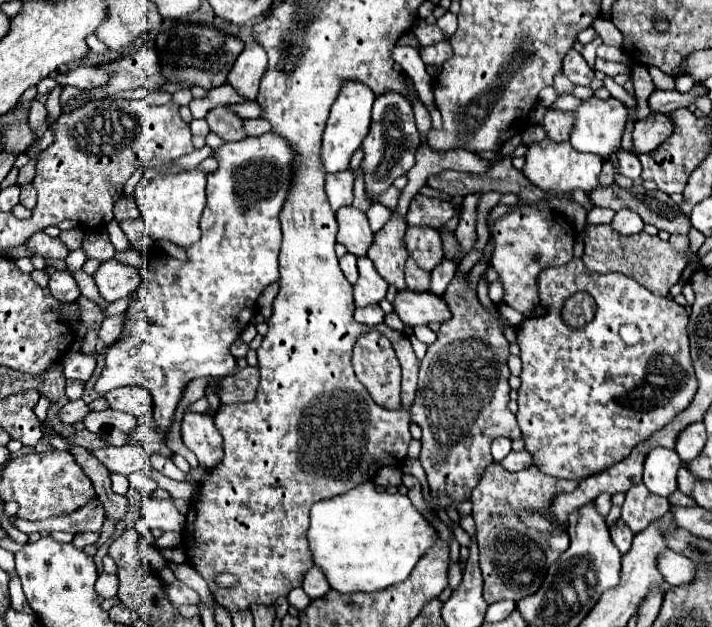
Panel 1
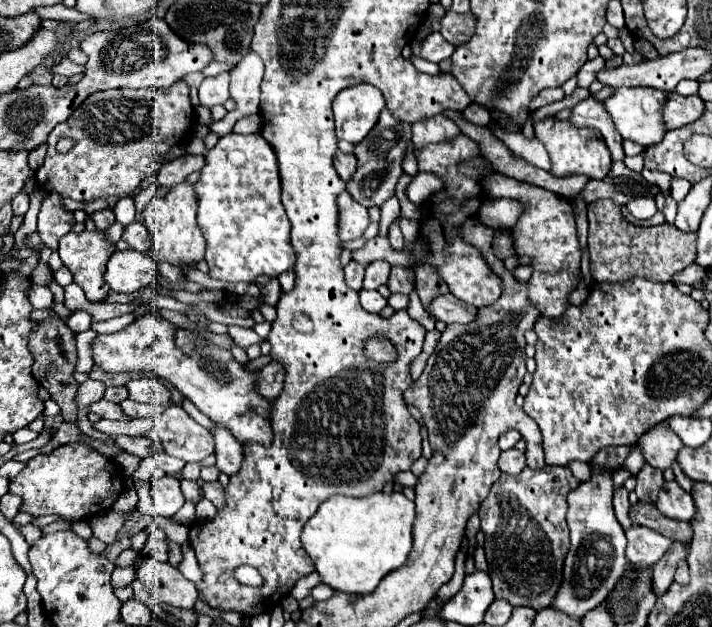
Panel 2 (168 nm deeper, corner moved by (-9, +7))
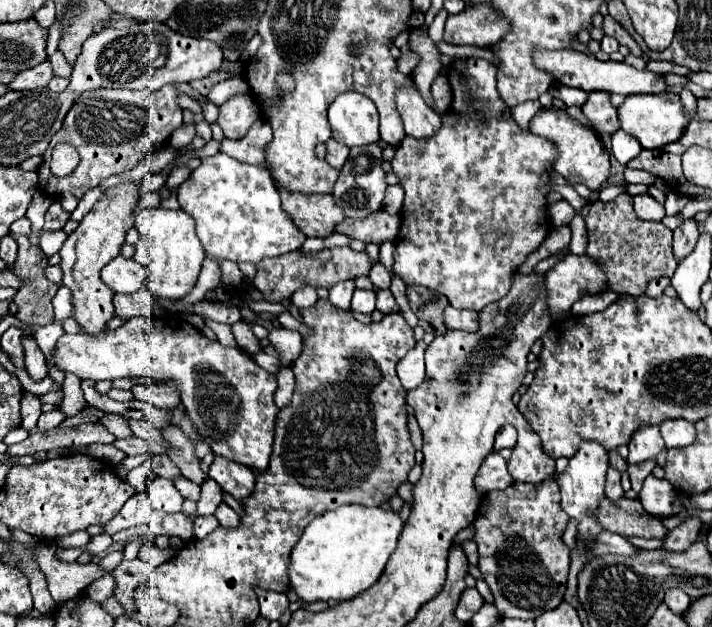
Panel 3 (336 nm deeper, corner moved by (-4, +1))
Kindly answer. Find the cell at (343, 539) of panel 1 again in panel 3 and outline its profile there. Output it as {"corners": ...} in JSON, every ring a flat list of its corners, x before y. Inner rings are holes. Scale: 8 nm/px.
{"corners":[[346,504,336,510,324,512,322,516,316,516,312,524,302,532,298,544,292,550,292,562,290,562,290,586,296,590,302,602,314,602,314,600,350,600,364,590,368,590,384,572,384,566,392,552,396,550,398,536,402,532,402,518,396,510,384,510,380,506,368,508,360,504]]}

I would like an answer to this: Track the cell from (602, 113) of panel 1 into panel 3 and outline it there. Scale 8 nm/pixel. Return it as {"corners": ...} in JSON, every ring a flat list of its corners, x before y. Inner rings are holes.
{"corners":[[674,92,626,96,624,104,618,108,618,122,620,122,620,130,634,136,640,142,640,146,646,150,654,150,666,146,668,142,674,142,684,132,684,126,688,126,688,120,682,114,680,96]]}

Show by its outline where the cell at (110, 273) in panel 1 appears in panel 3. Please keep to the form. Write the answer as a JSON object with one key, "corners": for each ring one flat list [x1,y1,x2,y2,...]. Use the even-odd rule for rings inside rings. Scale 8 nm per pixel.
{"corners":[[116,256,102,268,102,282,116,294,132,294,146,286,148,270,136,260]]}

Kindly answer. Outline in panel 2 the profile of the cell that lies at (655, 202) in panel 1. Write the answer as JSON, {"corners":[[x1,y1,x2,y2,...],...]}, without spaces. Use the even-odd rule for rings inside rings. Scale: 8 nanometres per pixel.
{"corners":[[615,162,609,170,609,176,605,176,603,180,589,180,587,186,581,190,581,196,585,196,587,202,607,198,625,206,633,198,655,196,657,190,659,188,649,184,641,174,631,172,623,162]]}

